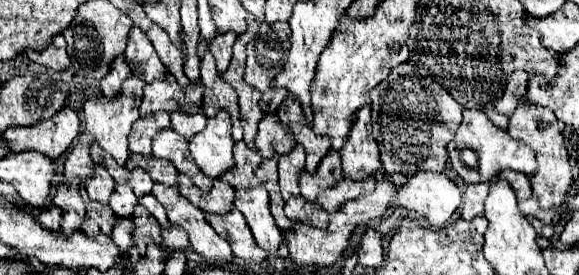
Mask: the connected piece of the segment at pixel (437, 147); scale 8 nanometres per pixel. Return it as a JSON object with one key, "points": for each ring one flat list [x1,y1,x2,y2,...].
{"points":[[401,63,391,75,371,91,371,125,381,151,383,169,389,175,413,175,417,171,443,171,449,155,447,143,455,137,463,107,451,93,435,83,431,75,421,75,413,63]]}

